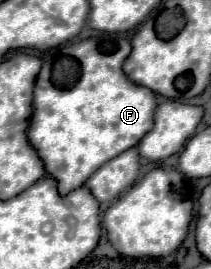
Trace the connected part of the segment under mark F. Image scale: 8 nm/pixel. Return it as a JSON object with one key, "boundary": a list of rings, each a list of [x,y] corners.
{"boundary":[[[101,34],[43,56],[27,140],[43,160],[47,174],[57,180],[61,196],[81,188],[101,164],[133,148],[153,128],[157,96],[149,88],[129,82],[123,74],[121,64],[129,52],[127,36]]]}

